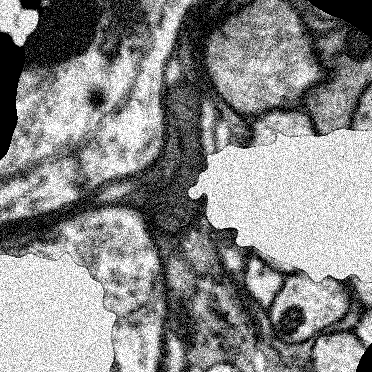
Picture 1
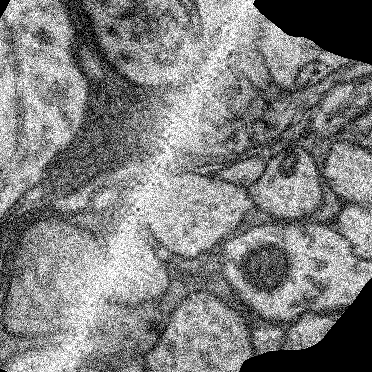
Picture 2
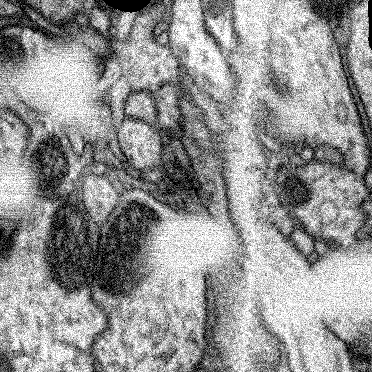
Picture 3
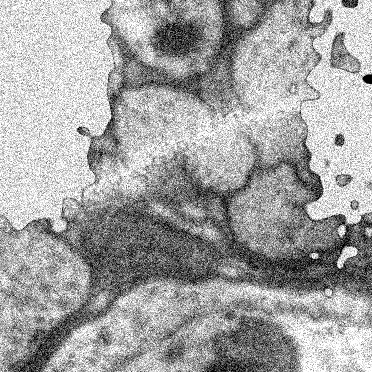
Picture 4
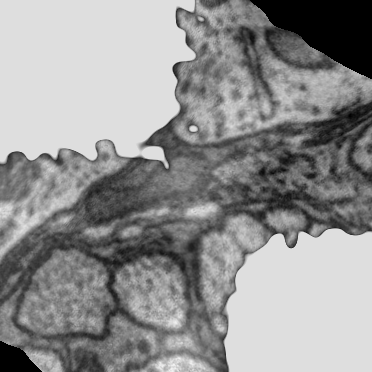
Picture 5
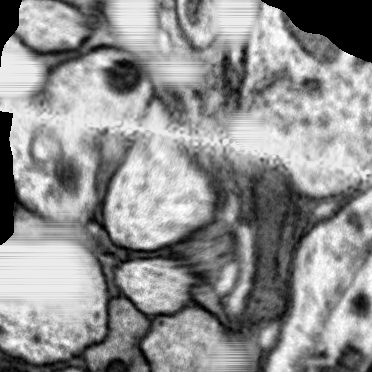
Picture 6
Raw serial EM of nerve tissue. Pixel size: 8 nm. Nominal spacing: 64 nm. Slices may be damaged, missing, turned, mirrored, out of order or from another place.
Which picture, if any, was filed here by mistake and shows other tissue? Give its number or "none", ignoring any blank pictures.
3

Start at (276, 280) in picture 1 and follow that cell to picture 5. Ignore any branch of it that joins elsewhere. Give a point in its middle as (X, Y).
(287, 224)

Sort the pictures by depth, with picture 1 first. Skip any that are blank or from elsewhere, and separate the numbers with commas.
1, 6, 4, 2, 5

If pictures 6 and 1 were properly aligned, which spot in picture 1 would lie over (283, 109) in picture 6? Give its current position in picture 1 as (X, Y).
(117, 289)

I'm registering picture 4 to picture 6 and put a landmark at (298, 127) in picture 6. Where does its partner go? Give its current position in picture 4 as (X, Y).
(22, 276)

